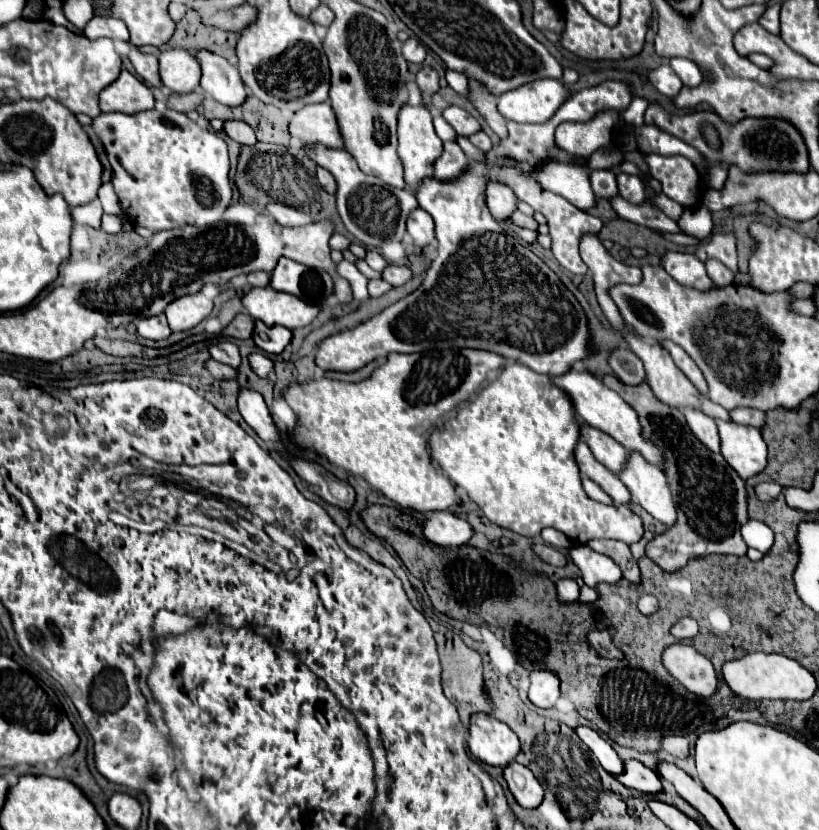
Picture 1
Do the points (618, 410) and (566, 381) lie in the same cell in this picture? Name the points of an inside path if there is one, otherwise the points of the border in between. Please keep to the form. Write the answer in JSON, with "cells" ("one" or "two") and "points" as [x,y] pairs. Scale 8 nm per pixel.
{"cells":"one","points":[[593,399]]}

